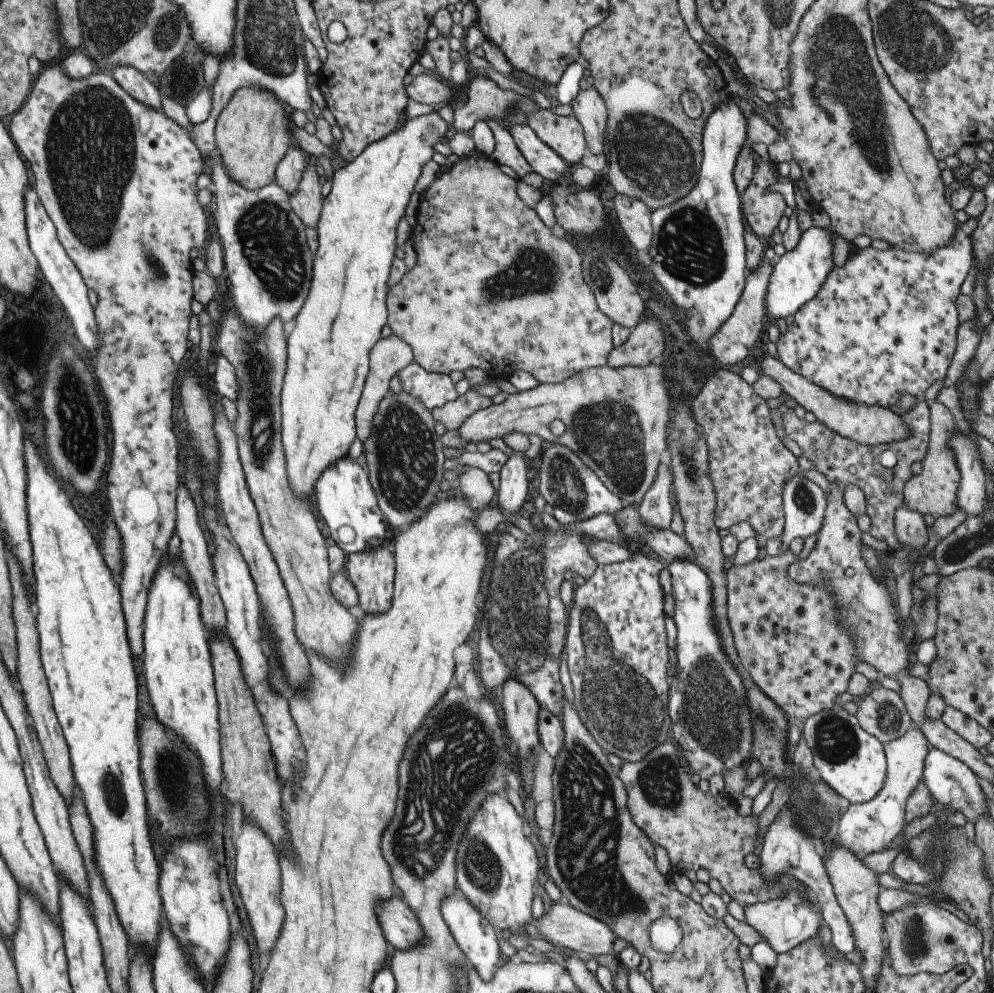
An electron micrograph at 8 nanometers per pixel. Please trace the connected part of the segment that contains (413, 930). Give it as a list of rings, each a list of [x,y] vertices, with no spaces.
[[[392,898],[392,902],[384,902],[378,914],[380,914],[382,932],[395,949],[410,950],[420,942],[424,942],[424,930],[418,916],[400,898]]]

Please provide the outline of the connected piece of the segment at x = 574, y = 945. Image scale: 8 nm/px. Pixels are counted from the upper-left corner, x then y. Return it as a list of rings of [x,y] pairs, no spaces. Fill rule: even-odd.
[[[559,903],[552,904],[552,908],[543,914],[540,920],[533,920],[538,928],[539,938],[550,942],[561,948],[562,950],[573,950],[578,953],[588,953],[592,956],[596,955],[614,955],[614,941],[616,934],[612,932],[612,928],[608,924],[604,924],[602,920],[598,920],[592,916],[588,916],[585,912],[580,912],[572,905],[562,905]]]

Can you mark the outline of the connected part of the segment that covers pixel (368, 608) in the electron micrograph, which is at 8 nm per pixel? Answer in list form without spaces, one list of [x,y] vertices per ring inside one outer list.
[[[386,545],[347,555],[346,571],[365,614],[382,614],[392,606],[395,574],[394,556]]]

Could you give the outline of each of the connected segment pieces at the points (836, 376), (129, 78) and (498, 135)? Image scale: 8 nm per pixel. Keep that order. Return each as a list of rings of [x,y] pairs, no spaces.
[[[977,218],[958,223],[952,240],[932,254],[892,247],[882,251],[870,246],[853,249],[844,266],[834,265],[820,292],[795,312],[793,324],[776,343],[778,359],[792,372],[848,402],[888,409],[899,406],[902,394],[924,396],[936,380],[945,378],[952,364],[959,325],[954,302],[972,268],[970,236],[976,226]]]
[[[116,66],[109,73],[136,102],[140,102],[148,108],[163,111],[159,90],[142,72],[138,72],[132,66]]]
[[[486,120],[486,122],[492,129],[496,144],[496,150],[492,152],[489,159],[499,166],[504,164],[510,166],[520,177],[528,176],[530,172],[533,172],[532,167],[528,164],[518,146],[516,146],[510,131],[502,128],[494,120]]]

